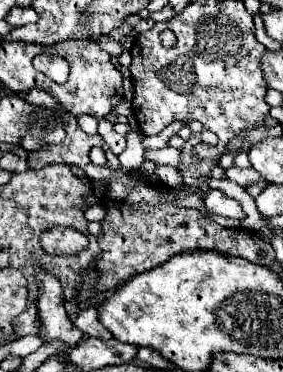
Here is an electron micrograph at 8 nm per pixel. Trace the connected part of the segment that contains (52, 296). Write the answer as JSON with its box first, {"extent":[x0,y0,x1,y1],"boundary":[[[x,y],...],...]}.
{"extent":[38,273,78,345],"boundary":[[[40,273],[38,277],[40,283],[40,297],[38,297],[38,309],[40,309],[40,321],[42,321],[42,331],[40,335],[46,341],[52,339],[62,339],[68,345],[78,343],[78,329],[72,325],[64,311],[64,299],[62,299],[62,287],[58,279],[52,275]]]}

